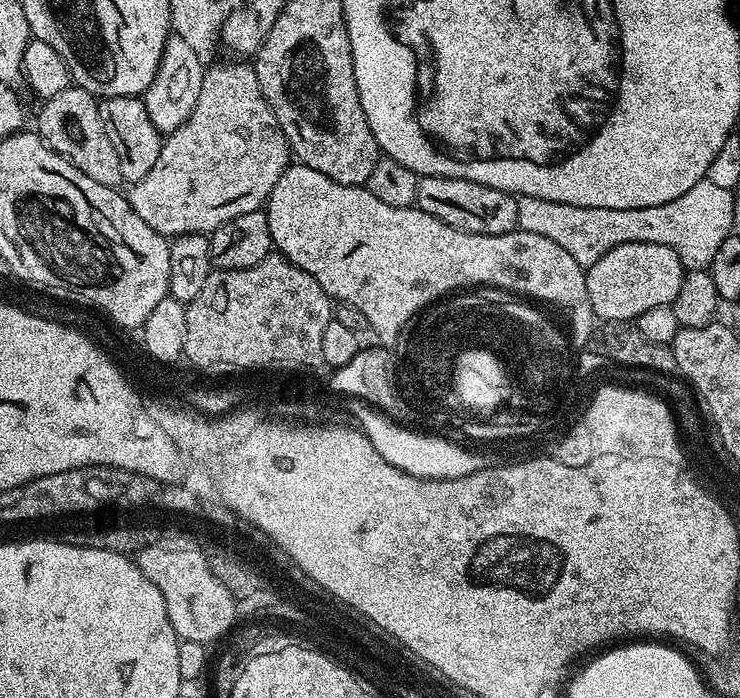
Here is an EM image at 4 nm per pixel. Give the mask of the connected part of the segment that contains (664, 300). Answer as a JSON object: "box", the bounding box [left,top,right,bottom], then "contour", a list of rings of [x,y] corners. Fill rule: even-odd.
{"box":[586,242,685,322],"contour":[[[626,242],[622,246],[614,246],[614,250],[602,254],[598,262],[586,269],[592,315],[600,322],[632,322],[645,310],[654,310],[654,306],[671,305],[682,286],[685,271],[684,263],[674,250],[670,250],[670,246],[658,246],[654,242]]]}

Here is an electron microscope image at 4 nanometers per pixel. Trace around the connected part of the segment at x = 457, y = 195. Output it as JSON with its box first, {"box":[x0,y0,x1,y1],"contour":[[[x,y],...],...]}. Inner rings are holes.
{"box":[415,174,518,234],"contour":[[[439,174],[421,175],[417,182],[415,207],[438,218],[443,224],[454,226],[470,234],[506,234],[517,229],[518,199],[511,192],[503,192],[494,186],[479,184],[466,178],[454,178]]]}

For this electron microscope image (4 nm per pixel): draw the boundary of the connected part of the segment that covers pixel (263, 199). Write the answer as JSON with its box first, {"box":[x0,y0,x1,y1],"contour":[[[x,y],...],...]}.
{"box":[127,62,290,238],"contour":[[[248,62],[236,63],[240,64],[216,64],[213,68],[209,67],[205,71],[201,90],[198,92],[197,101],[194,102],[193,112],[186,118],[184,124],[178,126],[175,131],[167,133],[166,139],[160,146],[158,162],[154,162],[150,174],[146,174],[146,178],[142,178],[137,184],[131,185],[130,191],[127,193],[130,206],[136,211],[138,218],[142,218],[142,222],[146,222],[146,226],[153,228],[159,236],[175,238],[178,236],[211,234],[216,229],[221,228],[226,222],[238,218],[238,214],[250,214],[251,212],[261,211],[267,205],[268,196],[275,190],[276,183],[290,166],[290,159],[288,160],[288,140],[284,137],[285,129],[282,127],[275,112],[266,102],[266,98],[262,94],[262,86],[258,86],[258,74],[255,67]]]}

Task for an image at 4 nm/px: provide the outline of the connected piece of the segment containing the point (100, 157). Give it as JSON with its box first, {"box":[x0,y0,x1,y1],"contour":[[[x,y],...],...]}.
{"box":[35,86,124,189],"contour":[[[69,86],[62,94],[54,94],[43,101],[40,117],[35,127],[38,135],[62,158],[66,158],[86,178],[94,178],[94,182],[102,182],[102,186],[119,189],[124,184],[122,178],[122,162],[118,162],[118,150],[114,150],[114,142],[110,142],[110,134],[106,134],[106,126],[102,126],[102,114],[97,97],[86,90]]]}

